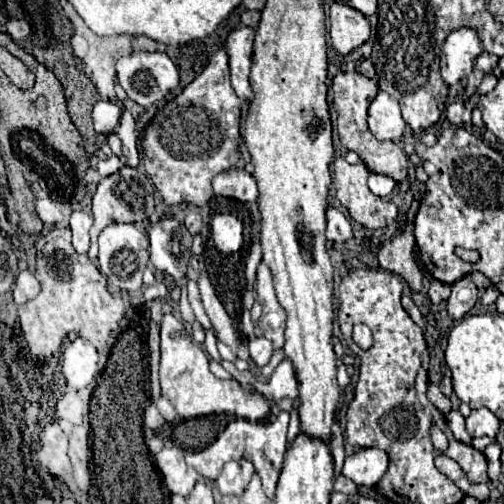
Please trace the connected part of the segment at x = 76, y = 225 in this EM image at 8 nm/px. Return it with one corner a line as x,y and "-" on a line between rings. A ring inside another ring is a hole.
75,211
71,215
71,231
73,231
73,247
77,253
89,251
89,231
93,225
93,215

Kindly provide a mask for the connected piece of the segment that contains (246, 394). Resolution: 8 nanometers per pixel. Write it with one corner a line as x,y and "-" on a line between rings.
165,313
161,321
161,393
167,397
175,411
183,419
211,415
211,413
231,413
247,421
267,419
271,413
271,401
263,393
249,391
235,379
219,379
209,371
209,355
191,343
185,327
173,313

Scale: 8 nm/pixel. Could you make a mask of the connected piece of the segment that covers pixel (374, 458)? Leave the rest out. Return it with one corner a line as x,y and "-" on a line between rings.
359,449
345,459
343,475
357,485
377,485
389,467
389,455
383,449

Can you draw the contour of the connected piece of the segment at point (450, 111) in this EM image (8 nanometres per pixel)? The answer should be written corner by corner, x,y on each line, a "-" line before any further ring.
463,101
451,103
451,105
447,107
447,119
449,119
453,125
470,123
471,117
471,111
466,108

